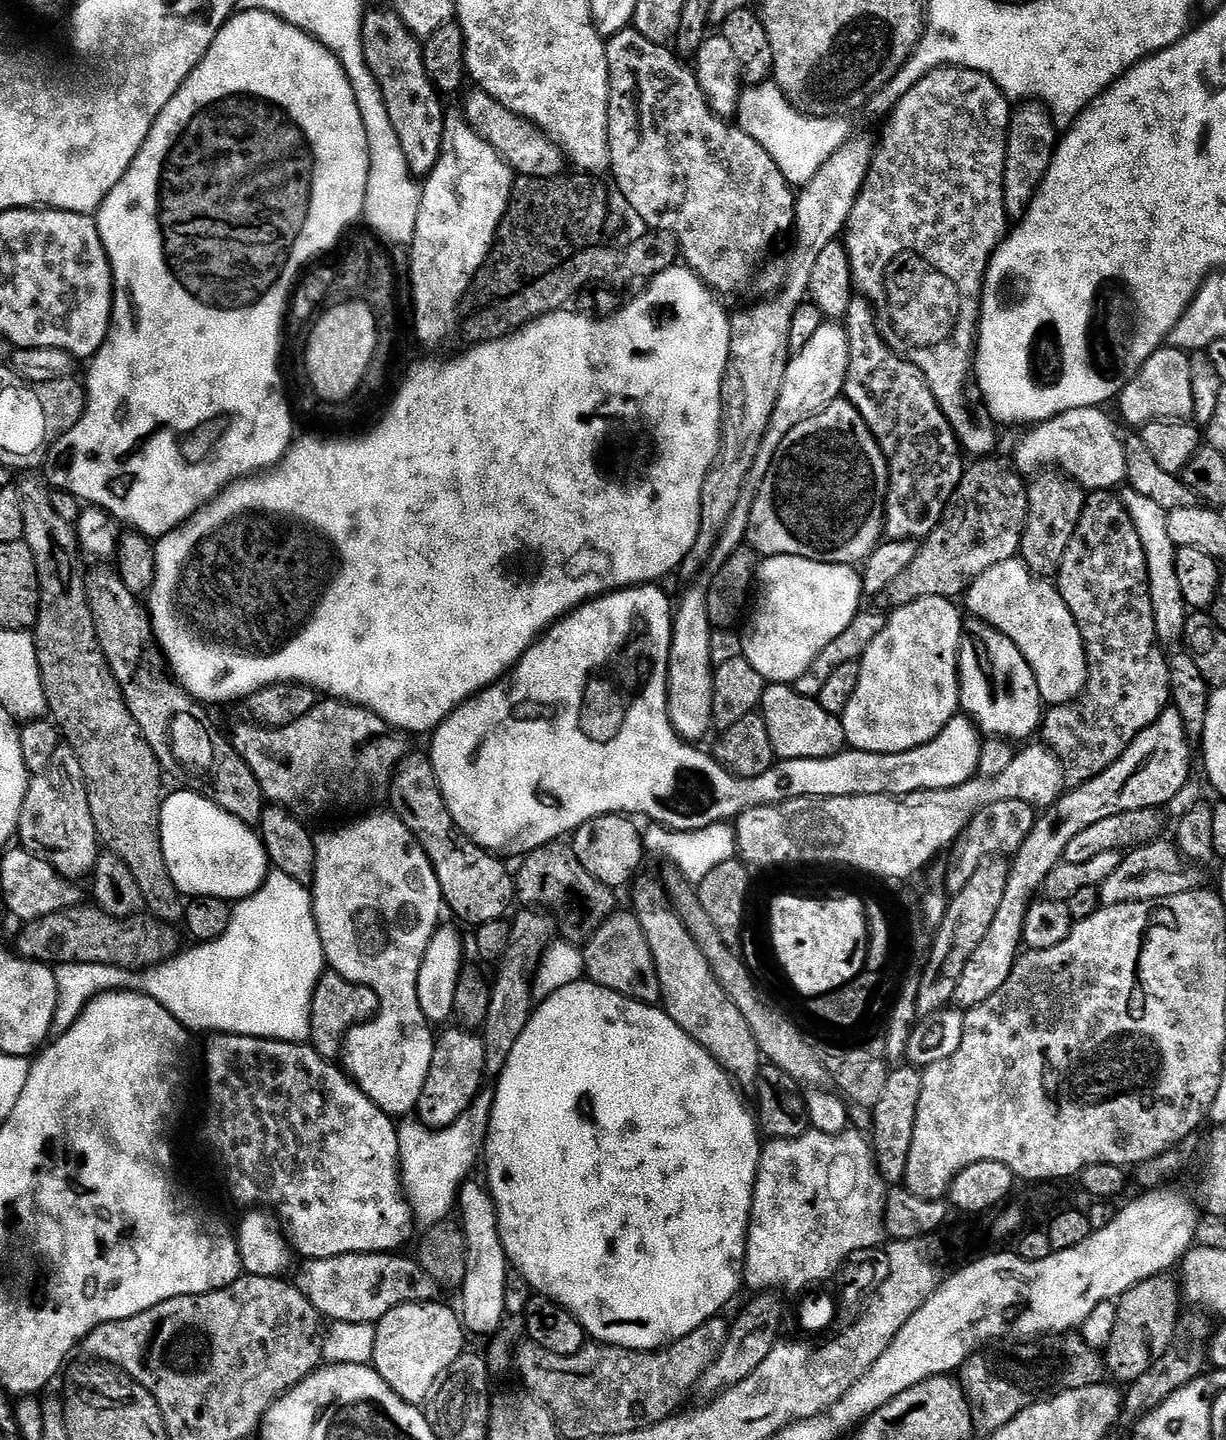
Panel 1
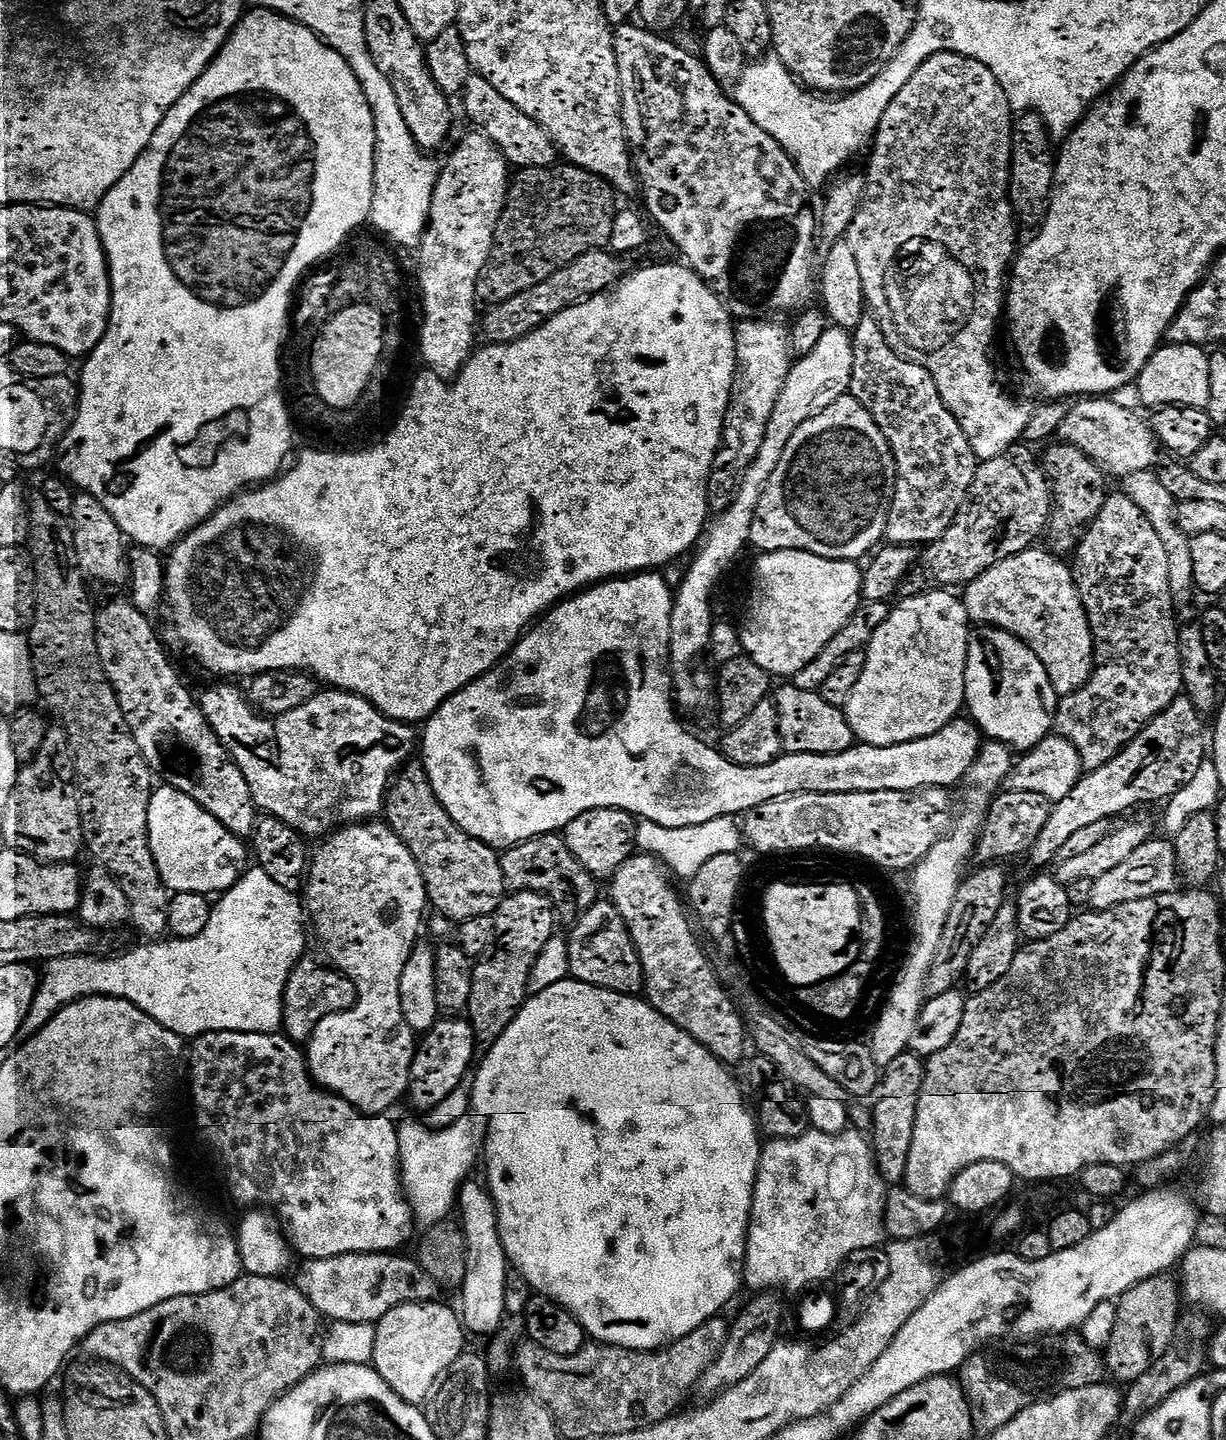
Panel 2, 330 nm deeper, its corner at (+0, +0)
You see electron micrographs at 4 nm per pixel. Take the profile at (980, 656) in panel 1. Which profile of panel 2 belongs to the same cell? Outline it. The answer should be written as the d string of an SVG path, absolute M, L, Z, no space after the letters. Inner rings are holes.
M999 630L989 631L988 634L988 640L980 636L968 642L964 687L966 712L989 741L1027 754L1049 739L1054 728L1050 704L1048 708L1044 701L1044 692L1046 694L1049 687L1047 672L1035 653L1018 637Z

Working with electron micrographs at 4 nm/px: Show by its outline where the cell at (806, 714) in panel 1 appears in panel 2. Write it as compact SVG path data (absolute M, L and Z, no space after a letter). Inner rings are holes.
M788 682L785 688L775 689L776 713L774 719L780 733L780 743L789 753L834 756L854 747L852 728L847 715L824 701L820 692L798 690L795 683Z

